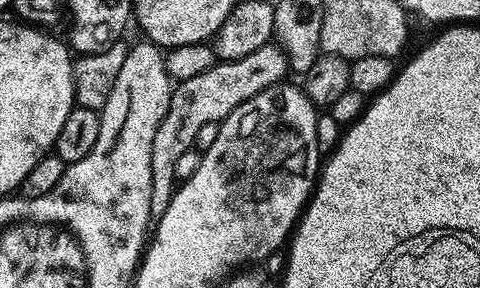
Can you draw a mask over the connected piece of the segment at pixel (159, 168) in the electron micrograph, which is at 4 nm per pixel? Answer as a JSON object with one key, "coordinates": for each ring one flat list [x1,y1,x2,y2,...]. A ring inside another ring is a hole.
{"coordinates":[[268,43,253,51,253,55,245,55,245,59,219,61,211,65,209,71,201,71,201,75,193,75,193,79,180,81,172,88,169,111,165,111,165,119,161,119,157,135,153,137,148,234,155,233,159,220,172,202,172,195,177,188,176,164,181,155,196,148,197,131,222,121,237,107,241,107,241,103,253,99,253,95,280,84,286,78,283,77,286,73,289,73,287,57,278,45]]}

